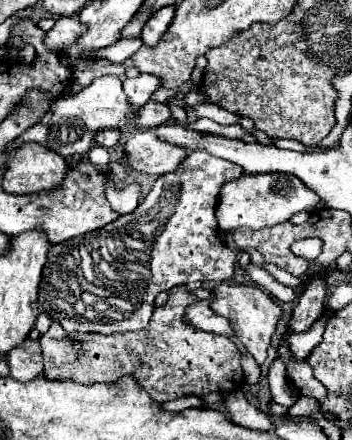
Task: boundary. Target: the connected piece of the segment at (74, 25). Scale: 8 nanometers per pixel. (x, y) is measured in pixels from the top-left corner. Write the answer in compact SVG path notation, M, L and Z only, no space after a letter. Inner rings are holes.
M59 17L55 27L47 31L45 45L49 45L49 49L67 49L81 33L85 33L85 25L81 25L77 17Z

